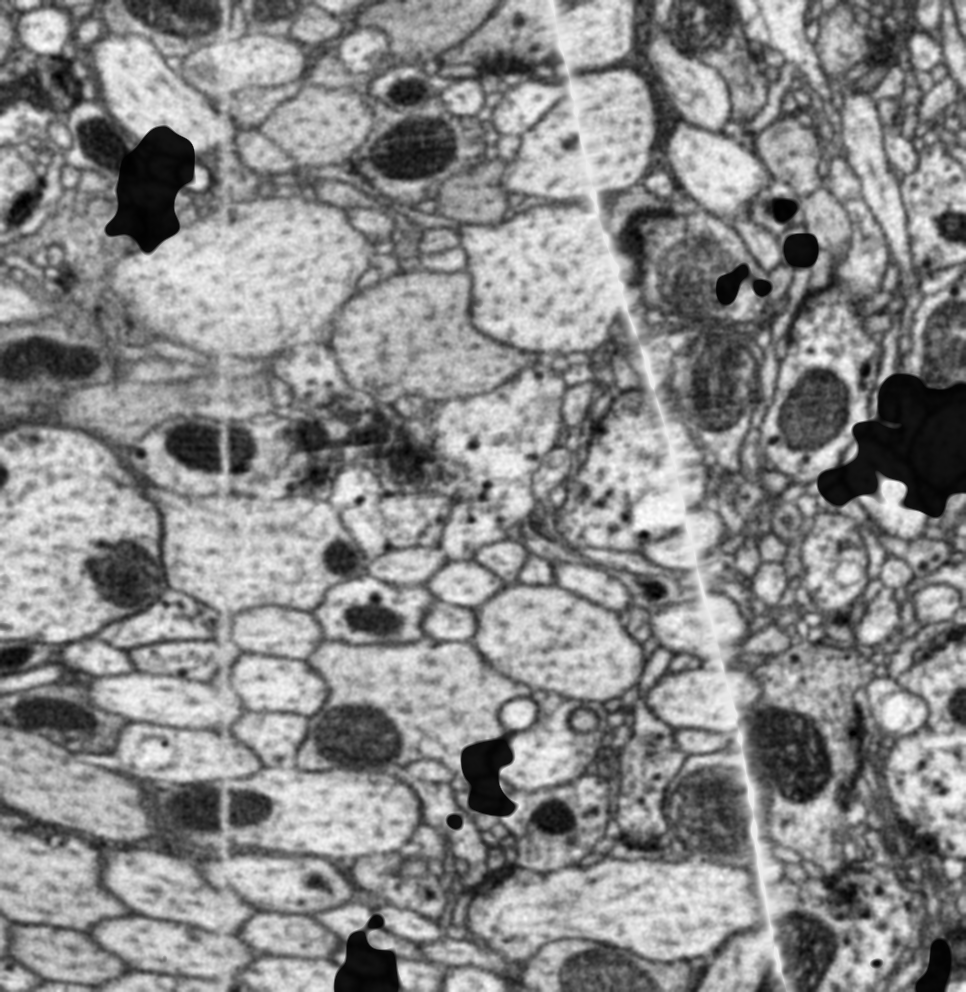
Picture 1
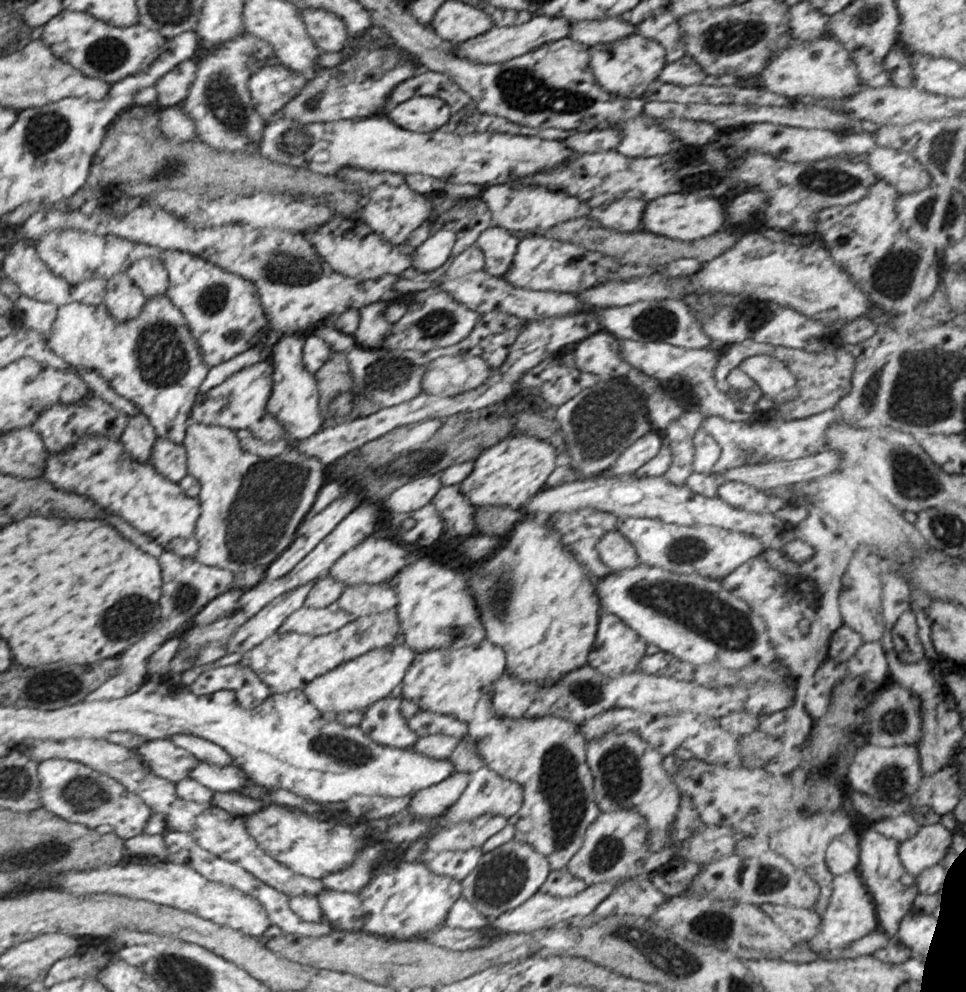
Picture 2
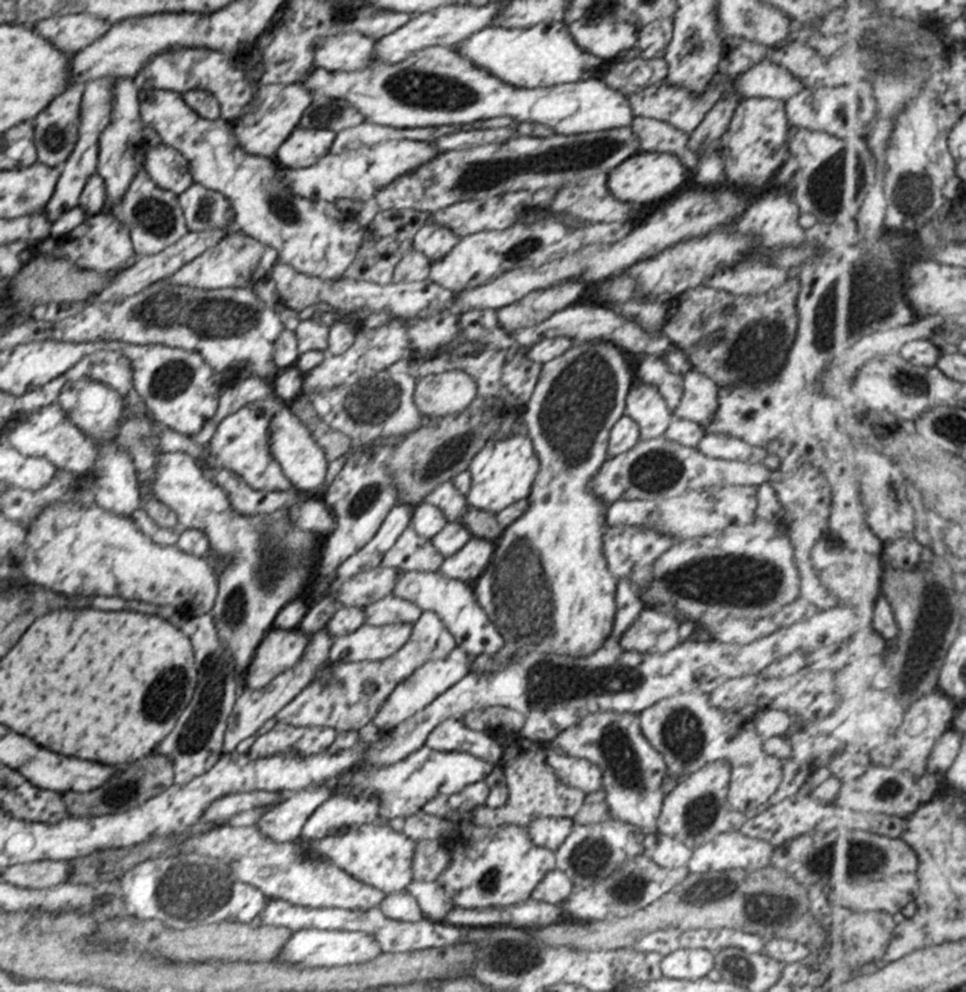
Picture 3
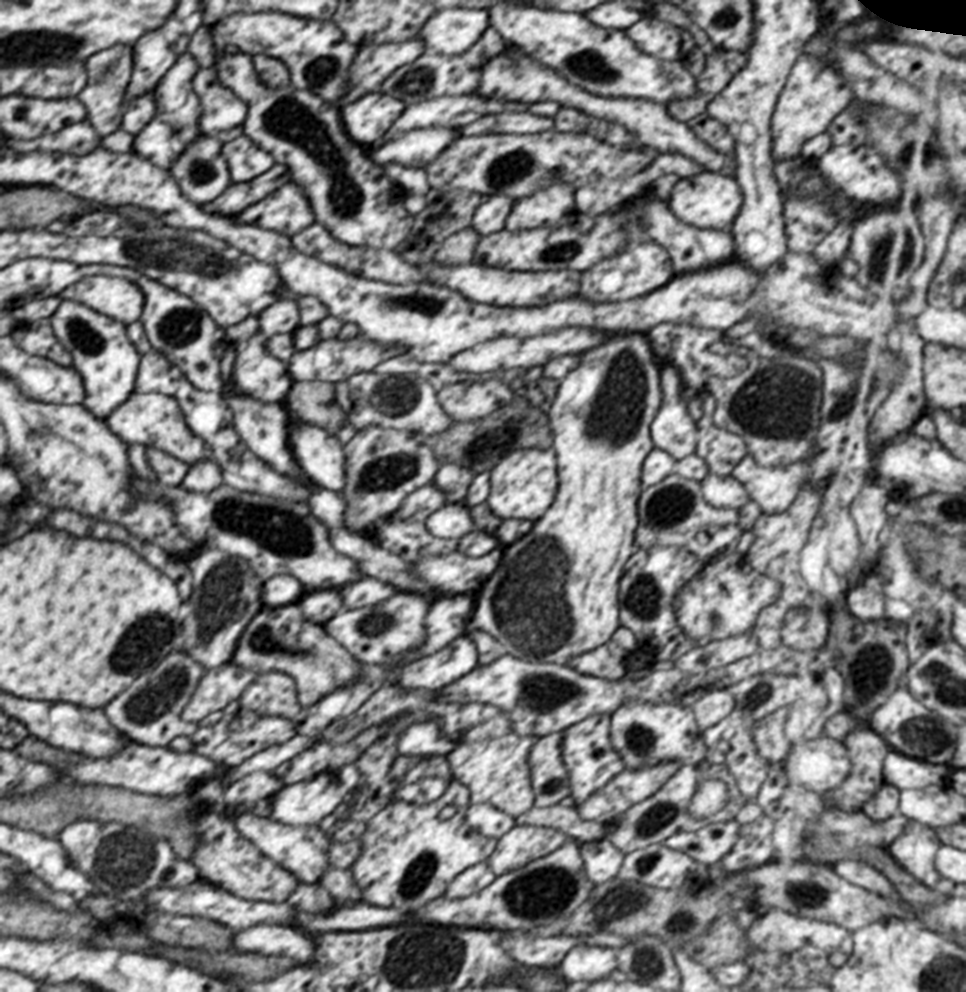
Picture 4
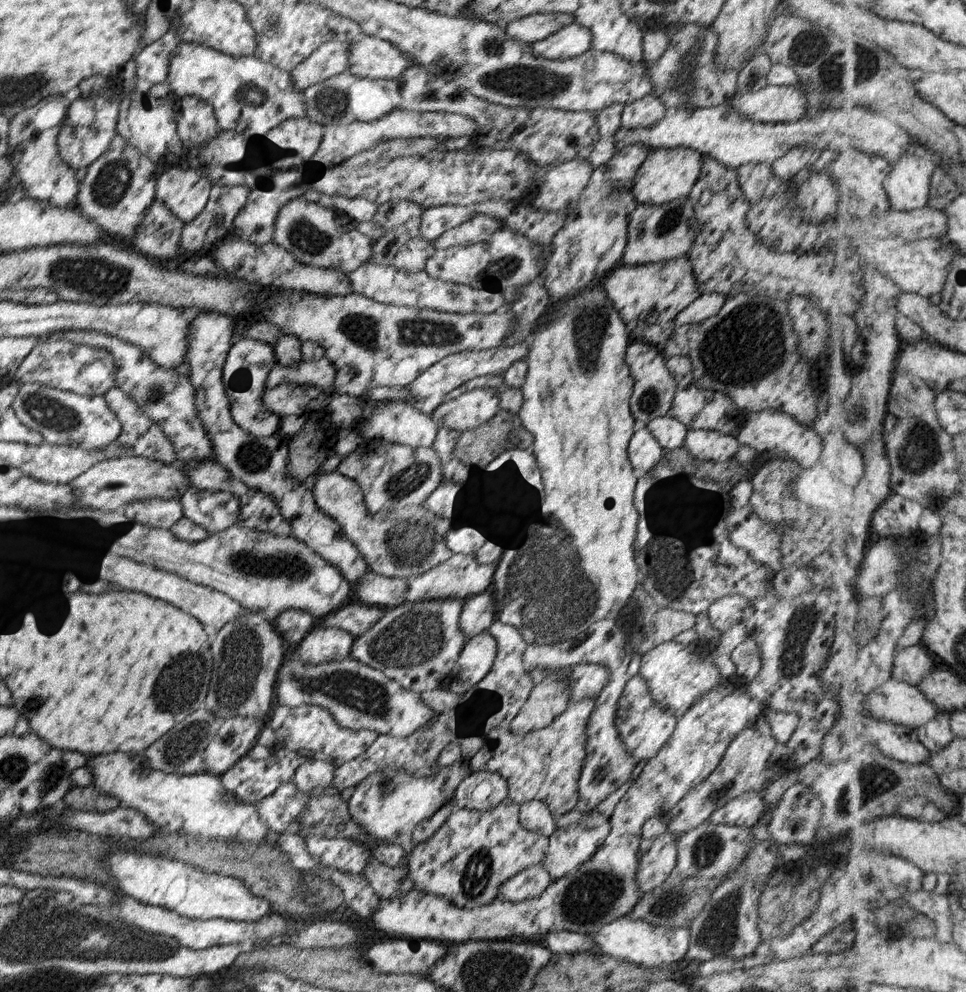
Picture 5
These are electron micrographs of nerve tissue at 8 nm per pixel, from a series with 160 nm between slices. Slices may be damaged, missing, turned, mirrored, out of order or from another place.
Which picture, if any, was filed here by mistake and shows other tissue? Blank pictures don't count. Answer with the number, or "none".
1

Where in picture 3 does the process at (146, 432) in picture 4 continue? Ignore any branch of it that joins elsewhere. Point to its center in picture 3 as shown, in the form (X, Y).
(262, 571)

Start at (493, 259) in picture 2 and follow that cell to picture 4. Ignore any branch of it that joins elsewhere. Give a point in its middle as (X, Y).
(490, 217)

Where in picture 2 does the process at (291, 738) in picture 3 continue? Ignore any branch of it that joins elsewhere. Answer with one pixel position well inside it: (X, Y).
(250, 692)

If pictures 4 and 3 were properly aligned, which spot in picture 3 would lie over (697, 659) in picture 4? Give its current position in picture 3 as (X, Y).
(728, 626)

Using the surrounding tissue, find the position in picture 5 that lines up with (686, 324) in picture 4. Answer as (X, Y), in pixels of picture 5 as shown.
(647, 305)

